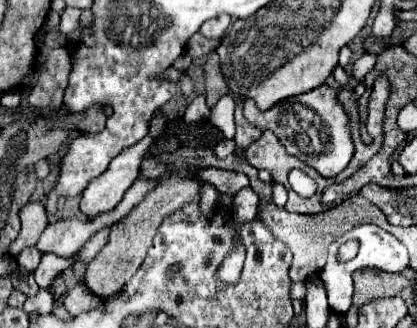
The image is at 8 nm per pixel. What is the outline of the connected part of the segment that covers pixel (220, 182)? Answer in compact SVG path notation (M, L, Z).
M200 169L198 171L200 179L212 183L220 193L228 193L228 195L236 195L240 189L250 187L250 181L244 173L236 173L236 171L222 171L222 169Z

